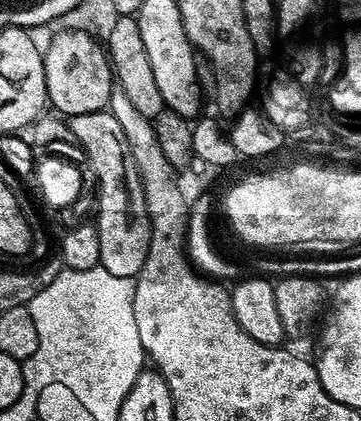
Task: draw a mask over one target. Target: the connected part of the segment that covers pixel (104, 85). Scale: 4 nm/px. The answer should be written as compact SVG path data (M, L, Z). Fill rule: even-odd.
M59 30L59 35L44 47L42 65L46 78L46 97L59 116L105 111L116 84L103 44L89 30ZM96 40L98 40L98 43Z

